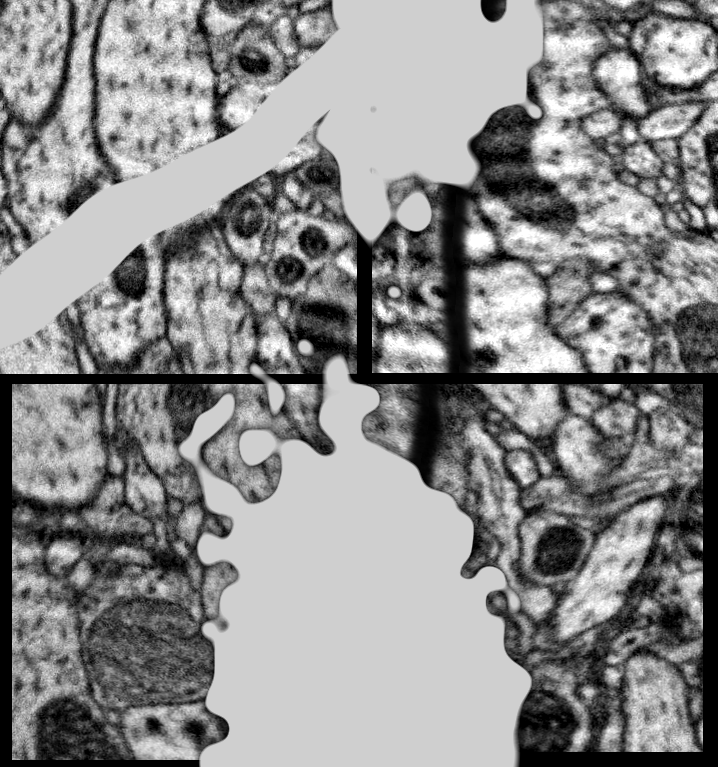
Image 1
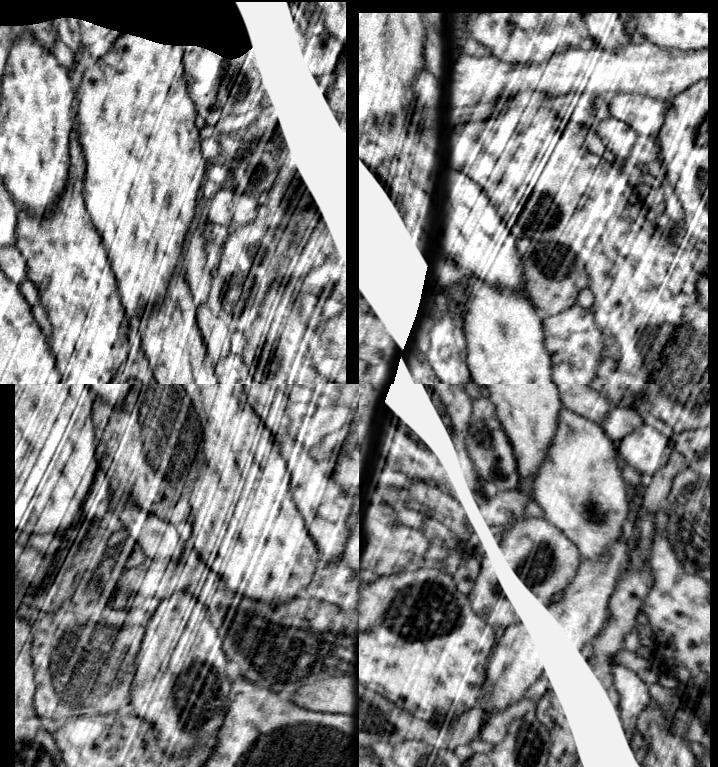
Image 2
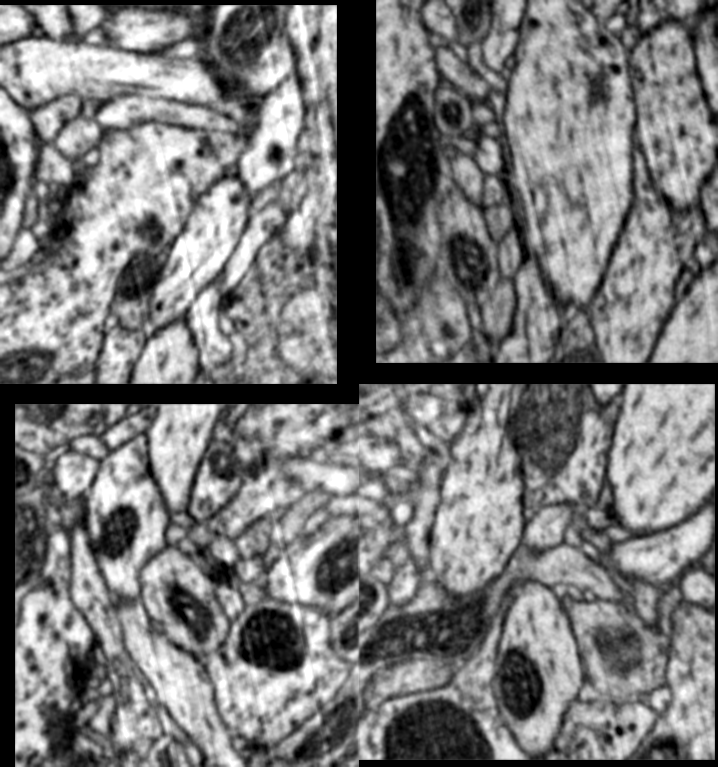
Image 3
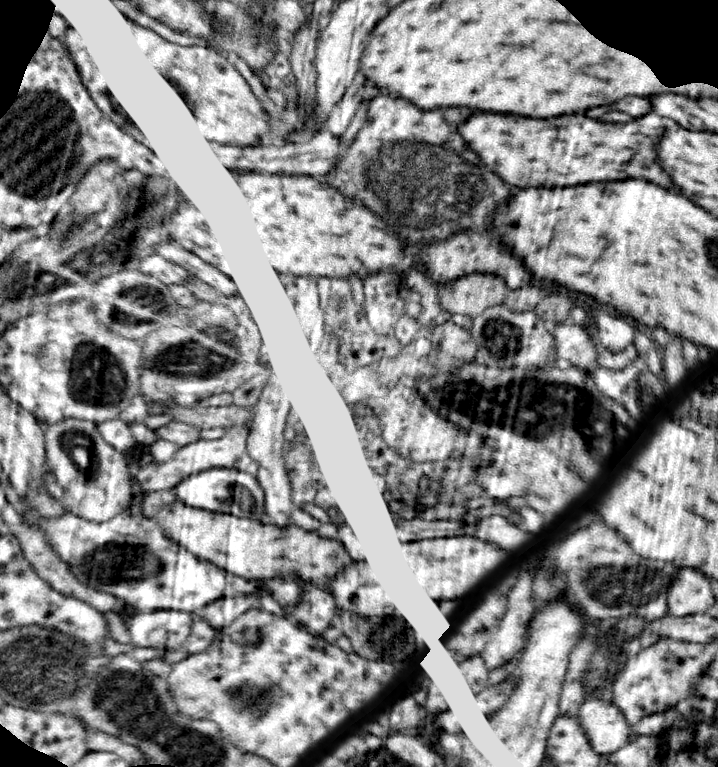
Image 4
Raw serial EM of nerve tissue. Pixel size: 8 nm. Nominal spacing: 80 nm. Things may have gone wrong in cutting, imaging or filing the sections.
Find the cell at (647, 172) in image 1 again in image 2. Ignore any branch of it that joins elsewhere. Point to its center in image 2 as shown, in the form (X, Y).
(619, 139)

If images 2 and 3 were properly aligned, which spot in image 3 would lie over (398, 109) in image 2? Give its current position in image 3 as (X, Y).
(324, 95)

